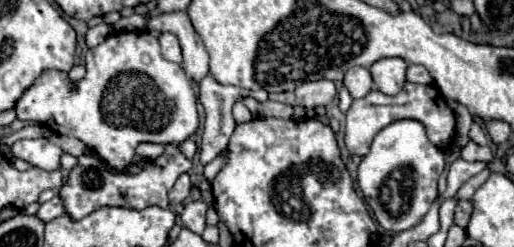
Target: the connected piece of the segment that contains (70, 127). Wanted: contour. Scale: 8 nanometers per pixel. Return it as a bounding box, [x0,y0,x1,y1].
[16,30,198,172]

